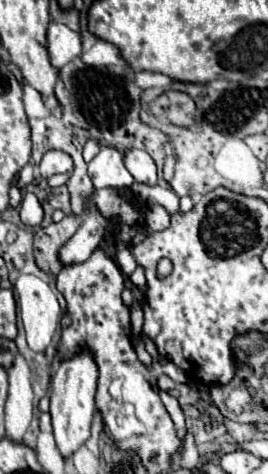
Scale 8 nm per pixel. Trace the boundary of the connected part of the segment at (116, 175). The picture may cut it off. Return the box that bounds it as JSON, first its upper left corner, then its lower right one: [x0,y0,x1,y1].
[88,148,134,188]

